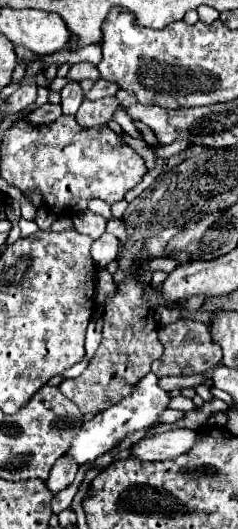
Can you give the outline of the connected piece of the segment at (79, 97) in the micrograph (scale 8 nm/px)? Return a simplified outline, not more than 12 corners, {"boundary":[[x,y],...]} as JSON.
{"boundary":[[76,81],[62,87],[62,113],[74,115],[84,101]]}

